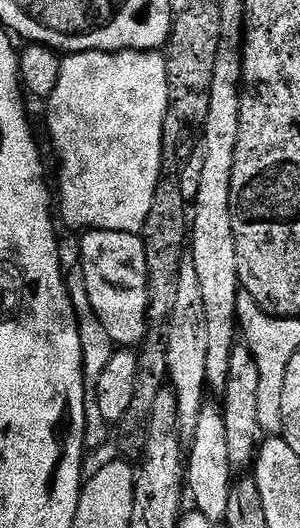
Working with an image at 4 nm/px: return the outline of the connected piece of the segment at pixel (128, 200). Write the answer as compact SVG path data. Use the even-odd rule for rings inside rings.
M91 50L85 54L67 55L60 63L58 86L46 100L48 106L48 134L52 137L52 146L60 157L60 198L58 194L58 214L64 217L68 226L79 232L89 230L109 230L123 234L140 234L146 224L146 216L150 216L150 204L154 204L154 192L158 188L162 171L165 169L164 156L164 121L168 107L168 81L166 80L166 60L163 53L146 50L118 50L115 54L107 54L101 50Z

